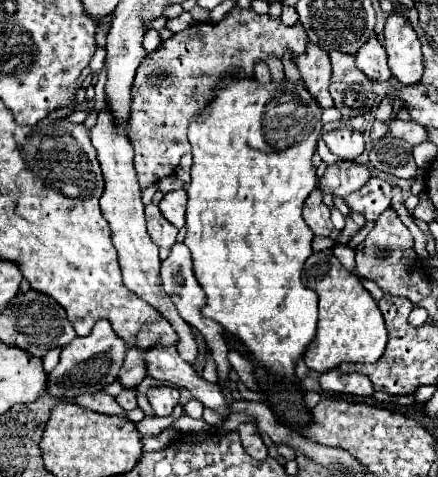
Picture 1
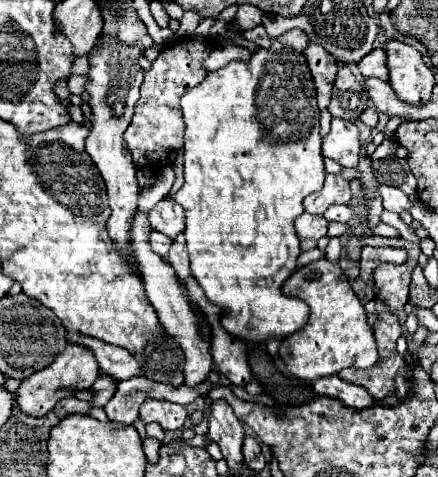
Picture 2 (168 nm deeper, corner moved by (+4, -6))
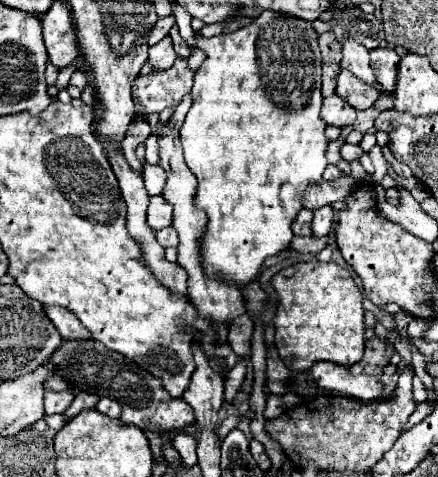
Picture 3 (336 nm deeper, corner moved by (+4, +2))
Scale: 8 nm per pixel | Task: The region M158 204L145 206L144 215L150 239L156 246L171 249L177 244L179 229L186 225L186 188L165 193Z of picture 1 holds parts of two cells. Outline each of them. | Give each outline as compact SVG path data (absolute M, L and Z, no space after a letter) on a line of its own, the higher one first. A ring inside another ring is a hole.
M186 188L165 193L158 204L162 216L175 228L182 229L186 225L187 193Z
M156 204L146 205L144 215L148 235L156 246L171 249L174 244L177 244L179 229L166 221Z

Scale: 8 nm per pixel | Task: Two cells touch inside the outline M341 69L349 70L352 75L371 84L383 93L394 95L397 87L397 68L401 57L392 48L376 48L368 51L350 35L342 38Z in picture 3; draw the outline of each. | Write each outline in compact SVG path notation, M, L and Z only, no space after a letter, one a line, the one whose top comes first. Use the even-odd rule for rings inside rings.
M347 34L343 36L341 44L343 55L342 61L340 61L341 69L349 70L352 75L356 75L364 83L381 89L370 65L370 53L367 48Z
M376 48L369 51L370 65L381 91L385 94L394 95L397 87L397 68L401 57L392 48Z

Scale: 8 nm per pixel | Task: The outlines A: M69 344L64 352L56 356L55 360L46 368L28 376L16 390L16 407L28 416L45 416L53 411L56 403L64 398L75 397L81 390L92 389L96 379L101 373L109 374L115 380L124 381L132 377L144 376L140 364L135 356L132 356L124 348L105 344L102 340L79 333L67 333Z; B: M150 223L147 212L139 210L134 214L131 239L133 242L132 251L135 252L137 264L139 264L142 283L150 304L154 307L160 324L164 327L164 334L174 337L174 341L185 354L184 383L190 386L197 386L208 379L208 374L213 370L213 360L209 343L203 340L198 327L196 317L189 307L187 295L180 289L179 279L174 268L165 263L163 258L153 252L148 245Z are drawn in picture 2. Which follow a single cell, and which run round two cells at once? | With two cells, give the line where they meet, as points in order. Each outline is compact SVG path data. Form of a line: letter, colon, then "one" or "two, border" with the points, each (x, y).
A: two, border (69, 343), (76, 342), (85, 346), (94, 356), (101, 372)
B: one

